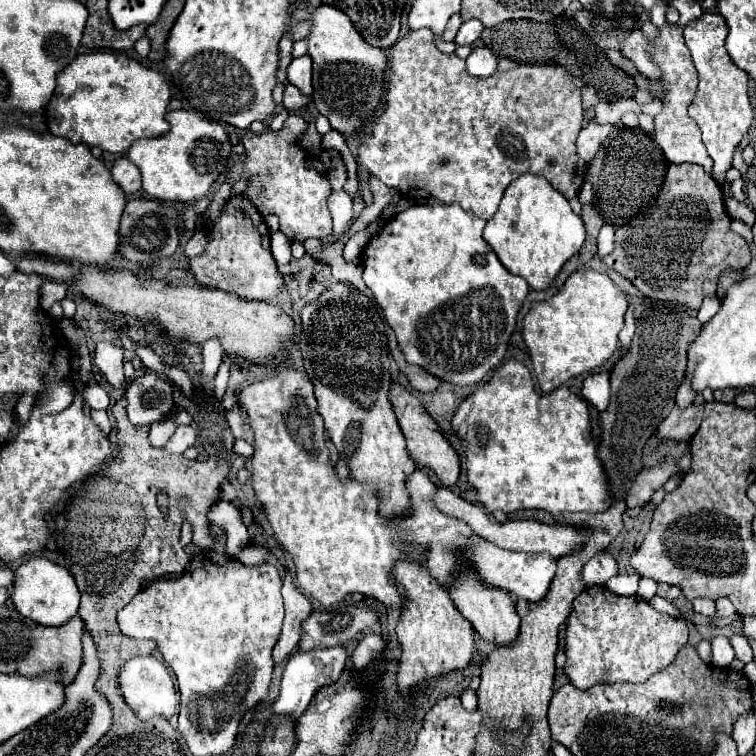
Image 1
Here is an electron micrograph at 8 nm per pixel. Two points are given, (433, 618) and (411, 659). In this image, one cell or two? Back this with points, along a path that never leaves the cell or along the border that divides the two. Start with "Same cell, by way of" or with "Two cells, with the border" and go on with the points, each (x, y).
Same cell, by way of (418, 639)

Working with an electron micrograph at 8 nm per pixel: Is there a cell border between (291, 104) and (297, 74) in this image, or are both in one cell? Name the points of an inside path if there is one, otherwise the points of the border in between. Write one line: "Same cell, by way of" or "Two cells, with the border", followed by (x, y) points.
Two cells, with the border (287, 83), (293, 84), (296, 88), (298, 88), (298, 90), (303, 94), (303, 97), (311, 97)

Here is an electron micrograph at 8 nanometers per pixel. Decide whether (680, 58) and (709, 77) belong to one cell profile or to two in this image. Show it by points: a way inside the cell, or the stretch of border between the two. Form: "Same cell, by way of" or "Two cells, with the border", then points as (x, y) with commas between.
Two cells, with the border (685, 27), (685, 43), (688, 50), (690, 50), (699, 78), (698, 87), (688, 112), (700, 127), (702, 142), (710, 157)

